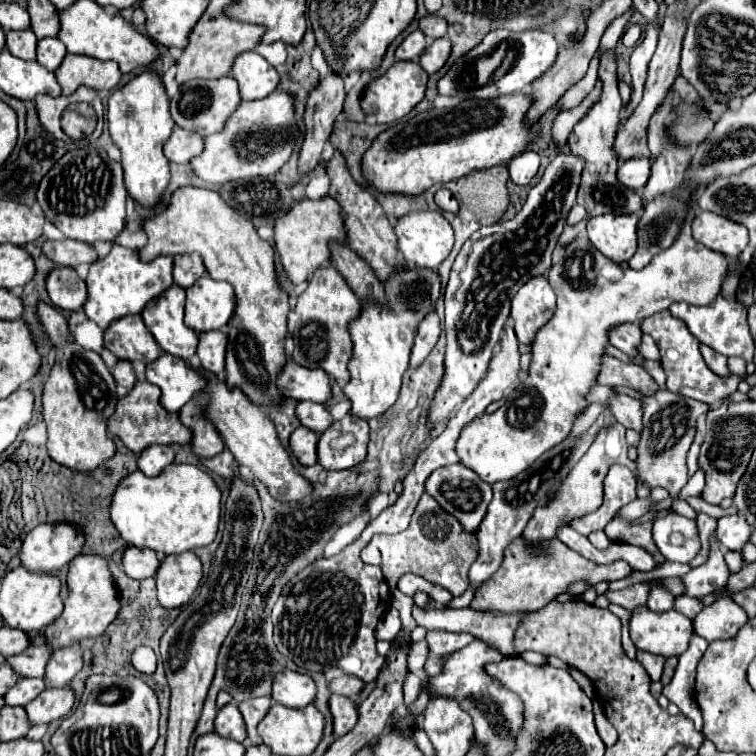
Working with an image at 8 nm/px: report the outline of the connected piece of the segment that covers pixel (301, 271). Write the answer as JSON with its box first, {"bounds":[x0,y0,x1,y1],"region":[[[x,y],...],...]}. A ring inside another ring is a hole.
{"bounds":[274,197,348,285],"region":[[[324,197],[320,201],[304,199],[296,203],[284,217],[276,219],[274,231],[276,231],[276,239],[274,239],[276,251],[294,285],[306,281],[318,267],[330,263],[332,259],[330,243],[332,241],[340,245],[348,245],[346,229],[344,229],[344,215],[340,211],[340,205],[332,197]]]}

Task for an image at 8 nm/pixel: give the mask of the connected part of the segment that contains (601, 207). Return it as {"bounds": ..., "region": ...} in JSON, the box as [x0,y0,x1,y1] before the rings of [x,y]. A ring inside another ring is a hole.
{"bounds":[568,51,642,215],"region":[[[606,51],[600,59],[600,69],[598,77],[604,83],[604,91],[600,101],[592,107],[586,119],[582,119],[574,131],[568,137],[568,147],[570,153],[576,157],[584,159],[584,171],[582,171],[582,181],[578,189],[578,203],[588,211],[588,215],[604,215],[604,213],[614,213],[614,215],[632,215],[642,209],[642,199],[636,191],[624,187],[616,179],[616,169],[618,169],[618,159],[616,151],[612,147],[612,141],[616,139],[616,129],[620,123],[620,111],[622,111],[622,99],[618,93],[618,83],[616,83],[616,63],[614,63],[614,51]]]}

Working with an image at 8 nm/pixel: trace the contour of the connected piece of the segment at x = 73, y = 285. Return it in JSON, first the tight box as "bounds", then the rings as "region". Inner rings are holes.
{"bounds":[46,267,88,311],"region":[[[56,267],[46,279],[52,303],[64,311],[80,311],[88,299],[86,283],[70,267]]]}

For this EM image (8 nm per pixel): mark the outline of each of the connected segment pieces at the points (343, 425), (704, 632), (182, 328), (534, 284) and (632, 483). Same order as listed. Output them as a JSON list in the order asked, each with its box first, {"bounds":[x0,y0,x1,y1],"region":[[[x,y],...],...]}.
[{"bounds":[318,415,370,471],"region":[[[346,415],[342,421],[332,423],[320,437],[318,441],[318,463],[324,469],[332,471],[342,471],[342,469],[352,469],[358,463],[366,459],[368,453],[368,439],[370,439],[370,427],[366,421],[356,421],[350,415]]]},{"bounds":[694,599,746,643],"region":[[[718,599],[718,603],[704,607],[696,615],[694,633],[710,643],[718,639],[730,639],[746,621],[746,613],[740,611],[732,599]]]},{"bounds":[142,285,198,361],"region":[[[174,285],[148,303],[142,319],[162,351],[190,361],[198,347],[198,333],[184,323],[184,299],[184,289]]]},{"bounds":[512,275,556,345],"region":[[[544,275],[530,279],[520,287],[512,299],[512,317],[516,319],[516,337],[520,343],[530,345],[536,331],[548,323],[556,311],[556,295]]]},{"bounds":[574,465,636,535],"region":[[[614,465],[604,479],[604,503],[596,513],[590,513],[582,519],[574,521],[574,529],[582,535],[590,535],[592,531],[604,529],[606,523],[624,507],[626,503],[636,499],[636,479],[628,467]]]}]

